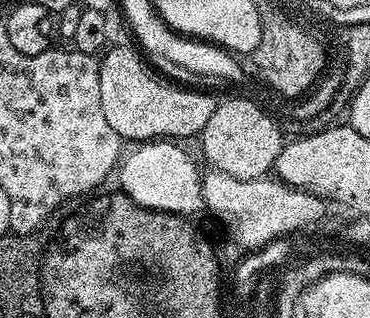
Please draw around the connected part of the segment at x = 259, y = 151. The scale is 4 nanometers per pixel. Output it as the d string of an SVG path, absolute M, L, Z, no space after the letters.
M246 100L234 101L225 108L215 109L211 119L207 119L207 127L199 134L201 149L210 161L212 168L219 173L235 175L235 179L255 179L264 177L276 166L281 151L278 148L276 130L253 105Z

